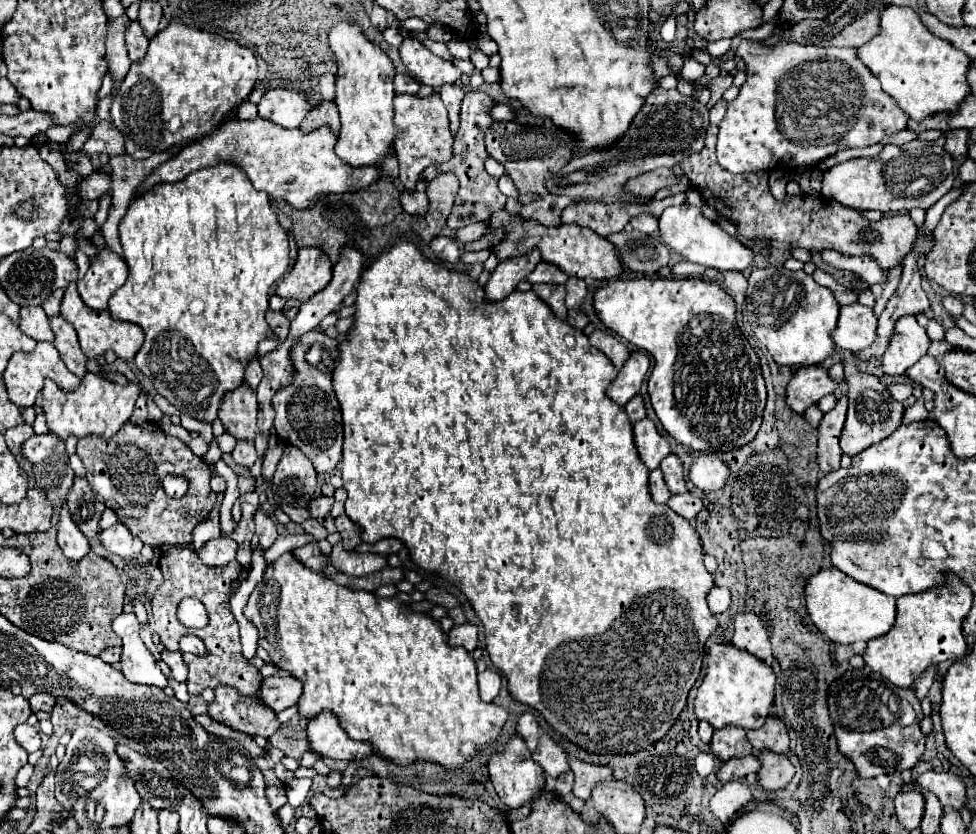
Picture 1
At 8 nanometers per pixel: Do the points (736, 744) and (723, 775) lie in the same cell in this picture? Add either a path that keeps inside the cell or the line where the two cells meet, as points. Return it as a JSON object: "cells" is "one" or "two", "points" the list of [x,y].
{"cells":"two","points":[[719,763],[726,763],[727,761],[733,760],[734,758],[742,759],[748,756],[753,756],[755,753]]}

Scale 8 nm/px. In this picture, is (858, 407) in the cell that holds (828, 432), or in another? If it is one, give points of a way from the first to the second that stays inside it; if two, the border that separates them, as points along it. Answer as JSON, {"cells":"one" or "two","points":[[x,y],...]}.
{"cells":"two","points":[[842,453],[842,449],[840,446],[840,436],[846,421],[848,411],[848,394]]}

